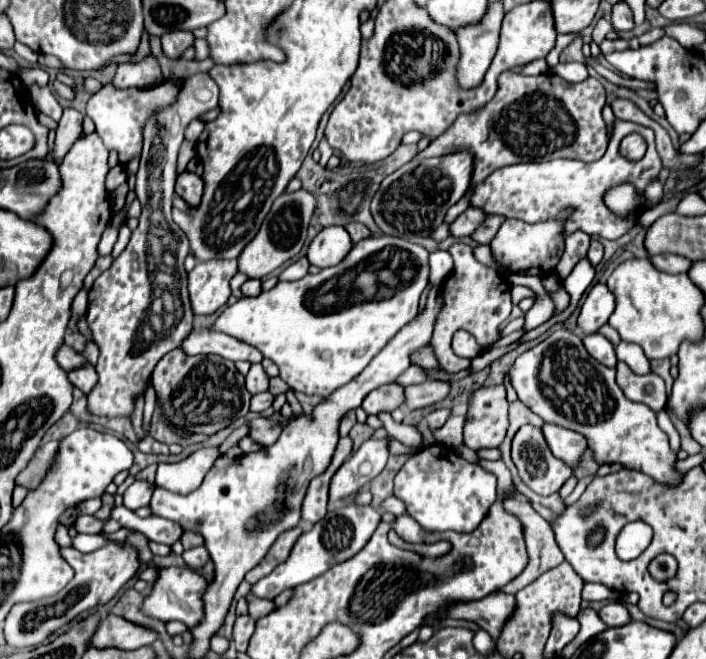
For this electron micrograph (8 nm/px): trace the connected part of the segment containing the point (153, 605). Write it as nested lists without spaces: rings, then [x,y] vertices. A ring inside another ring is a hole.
[[[173,566],[171,568],[161,568],[153,592],[143,602],[143,612],[149,614],[149,616],[159,618],[163,622],[181,620],[191,630],[203,620],[203,604],[205,604],[203,594],[205,594],[207,584],[209,582],[191,568],[173,568]]]

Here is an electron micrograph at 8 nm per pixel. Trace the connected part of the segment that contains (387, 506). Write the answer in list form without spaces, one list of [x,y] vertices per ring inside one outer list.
[[[391,496],[391,498],[383,500],[383,504],[381,504],[381,510],[385,510],[385,512],[391,512],[391,514],[395,514],[395,516],[401,516],[401,514],[405,512],[405,506],[403,506],[403,502],[401,502],[399,498]]]

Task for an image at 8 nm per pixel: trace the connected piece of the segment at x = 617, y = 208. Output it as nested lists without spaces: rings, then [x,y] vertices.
[[[619,184],[605,194],[605,204],[613,212],[627,216],[629,212],[635,212],[635,208],[639,208],[639,206],[645,208],[645,196],[637,196],[637,192],[631,184]]]

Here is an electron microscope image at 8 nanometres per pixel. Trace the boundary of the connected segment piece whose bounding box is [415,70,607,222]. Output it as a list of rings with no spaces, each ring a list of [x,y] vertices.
[[[509,70],[499,76],[499,90],[485,108],[473,114],[461,114],[453,126],[431,140],[431,144],[419,152],[415,160],[445,156],[453,150],[469,150],[473,154],[471,188],[447,212],[445,218],[447,222],[453,222],[469,206],[473,188],[481,184],[481,180],[487,180],[497,168],[553,158],[575,158],[583,162],[601,158],[607,150],[607,130],[601,118],[603,106],[605,88],[591,76],[579,84],[569,84],[555,74],[525,76]]]

